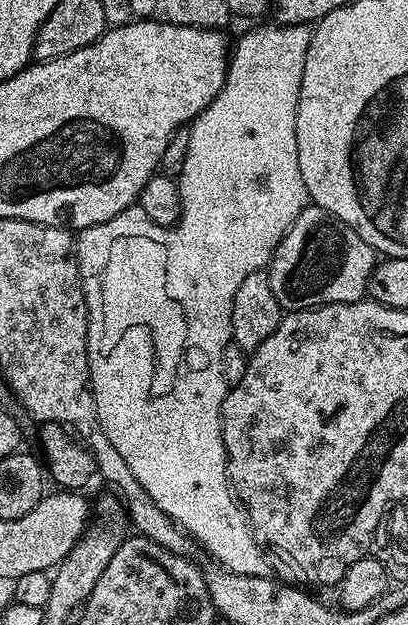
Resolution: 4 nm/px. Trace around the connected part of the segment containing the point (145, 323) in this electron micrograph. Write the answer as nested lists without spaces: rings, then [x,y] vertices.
[[[272,24],[265,25],[262,29],[253,29],[235,41],[229,58],[229,70],[219,95],[215,95],[212,103],[188,126],[190,142],[187,159],[184,160],[177,181],[181,192],[181,217],[177,224],[172,226],[171,231],[167,231],[166,226],[159,223],[151,223],[151,219],[147,219],[147,211],[134,207],[115,215],[115,219],[107,223],[80,230],[75,237],[77,270],[81,276],[81,286],[89,312],[89,326],[85,336],[89,352],[89,388],[93,391],[97,421],[101,425],[103,435],[107,435],[115,451],[123,455],[123,463],[131,467],[131,475],[139,479],[143,491],[147,491],[147,495],[155,499],[158,507],[178,527],[184,529],[200,548],[202,545],[221,564],[218,566],[222,570],[256,577],[270,576],[271,565],[265,562],[265,557],[261,554],[262,546],[255,540],[248,516],[239,504],[232,485],[229,484],[229,472],[225,466],[225,443],[221,433],[221,399],[226,388],[221,373],[224,345],[228,344],[233,336],[231,311],[235,303],[235,291],[239,291],[239,283],[243,283],[247,275],[262,272],[268,266],[273,259],[273,252],[277,250],[295,219],[299,219],[299,215],[310,204],[307,183],[303,183],[303,171],[299,171],[295,119],[299,107],[299,91],[303,83],[303,67],[307,63],[307,47],[313,35],[309,25]]]

